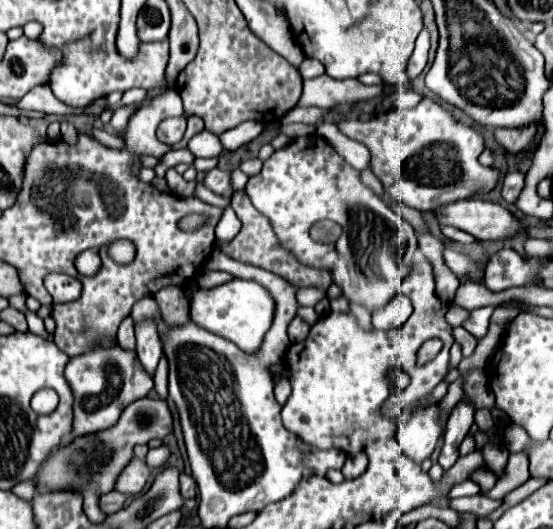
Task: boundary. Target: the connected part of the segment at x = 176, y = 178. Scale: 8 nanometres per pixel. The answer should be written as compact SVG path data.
M170 168L166 172L166 182L168 182L168 188L180 196L192 196L194 194L194 186L196 182L186 182L174 168Z

